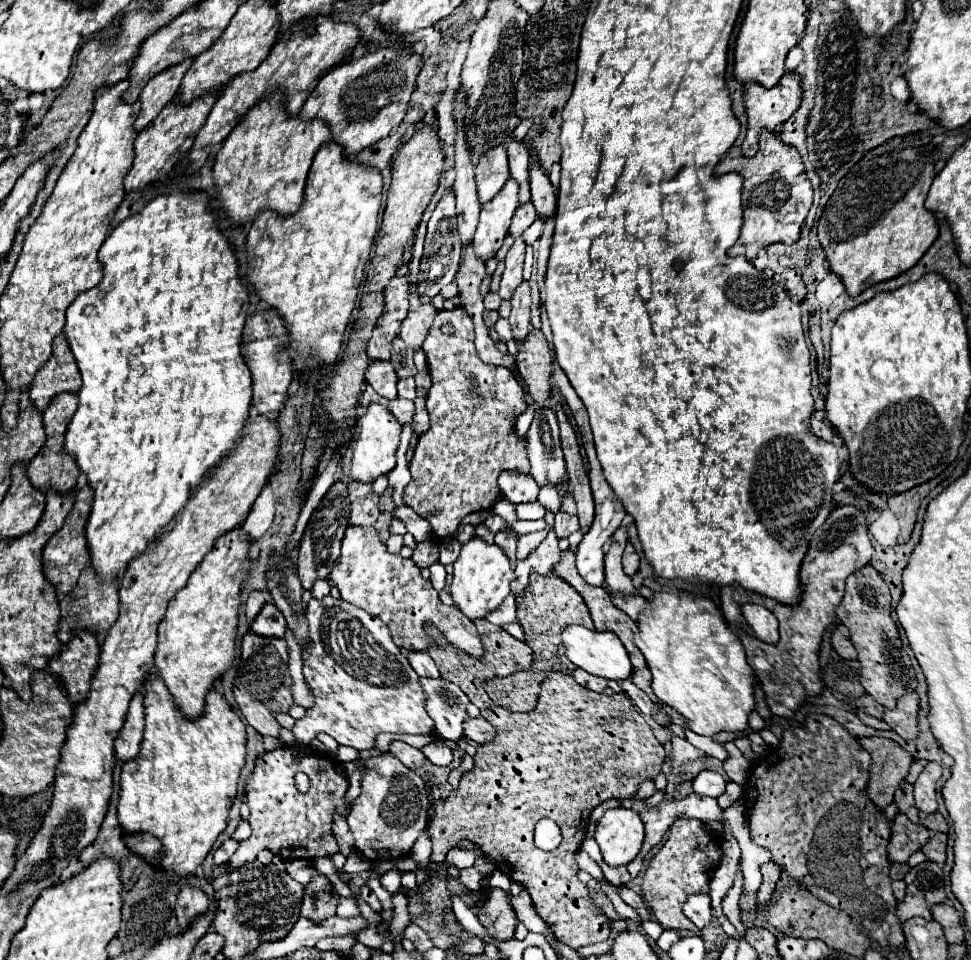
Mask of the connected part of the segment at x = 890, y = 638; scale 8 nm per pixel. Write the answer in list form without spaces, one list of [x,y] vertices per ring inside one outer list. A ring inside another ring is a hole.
[[[866,565],[858,573],[852,573],[846,581],[846,595],[836,609],[838,619],[848,627],[850,639],[856,647],[858,661],[862,665],[862,687],[886,709],[894,709],[898,697],[908,691],[916,691],[918,665],[908,653],[904,653],[898,627],[890,617],[890,591],[882,575]]]

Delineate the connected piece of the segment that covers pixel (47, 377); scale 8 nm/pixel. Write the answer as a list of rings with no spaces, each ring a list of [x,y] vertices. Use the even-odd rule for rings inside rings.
[[[60,333],[54,339],[54,355],[38,369],[34,383],[30,387],[32,403],[38,411],[44,411],[52,397],[62,391],[78,391],[82,387],[82,379],[78,373],[78,365],[66,341],[66,335]]]

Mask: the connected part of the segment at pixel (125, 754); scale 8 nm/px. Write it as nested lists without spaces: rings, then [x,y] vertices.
[[[138,691],[130,703],[128,715],[126,715],[126,725],[122,729],[122,733],[116,739],[116,757],[126,763],[132,761],[134,757],[138,757],[140,753],[140,743],[142,743],[142,735],[144,735],[144,705],[142,705],[142,691]]]

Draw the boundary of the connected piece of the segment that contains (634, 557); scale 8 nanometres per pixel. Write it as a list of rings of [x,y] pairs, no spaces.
[[[628,543],[626,549],[624,549],[622,565],[624,565],[624,573],[630,575],[630,577],[632,577],[632,575],[638,571],[638,567],[640,567],[640,555],[638,555],[636,549],[632,547],[632,543]]]

